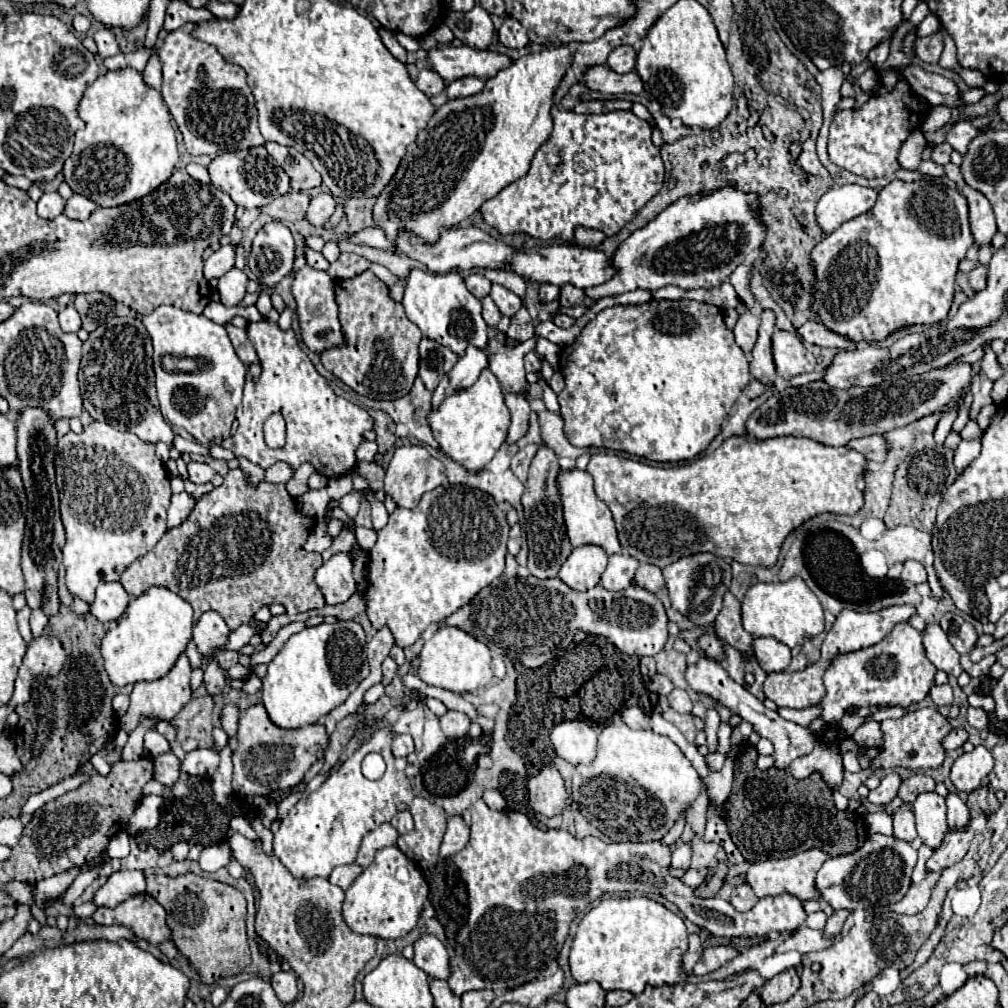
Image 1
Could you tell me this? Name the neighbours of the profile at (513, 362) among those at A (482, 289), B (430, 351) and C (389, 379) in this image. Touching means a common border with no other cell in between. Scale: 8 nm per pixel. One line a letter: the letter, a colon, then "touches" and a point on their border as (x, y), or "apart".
A: apart
B: apart
C: apart

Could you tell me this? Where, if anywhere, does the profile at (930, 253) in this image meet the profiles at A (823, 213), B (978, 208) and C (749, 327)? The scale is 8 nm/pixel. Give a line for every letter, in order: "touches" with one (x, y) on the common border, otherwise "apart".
A: touches (856, 216)
B: touches (967, 215)
C: apart

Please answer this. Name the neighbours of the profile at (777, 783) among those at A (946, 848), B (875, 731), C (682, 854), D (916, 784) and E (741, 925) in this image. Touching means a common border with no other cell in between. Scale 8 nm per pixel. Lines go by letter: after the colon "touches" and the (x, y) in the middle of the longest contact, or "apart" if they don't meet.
A: apart
B: apart
C: apart
D: apart
E: apart

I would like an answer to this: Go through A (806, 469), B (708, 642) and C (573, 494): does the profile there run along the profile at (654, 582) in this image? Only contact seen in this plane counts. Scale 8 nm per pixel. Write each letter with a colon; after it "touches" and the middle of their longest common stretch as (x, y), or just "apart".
A: touches (651, 564)
B: apart
C: apart

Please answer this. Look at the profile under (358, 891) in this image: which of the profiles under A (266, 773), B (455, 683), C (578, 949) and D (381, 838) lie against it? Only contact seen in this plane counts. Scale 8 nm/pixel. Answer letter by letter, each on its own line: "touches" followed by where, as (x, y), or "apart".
A: apart
B: apart
C: apart
D: touches (376, 853)

